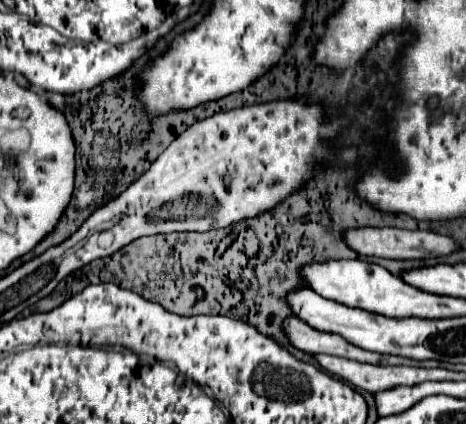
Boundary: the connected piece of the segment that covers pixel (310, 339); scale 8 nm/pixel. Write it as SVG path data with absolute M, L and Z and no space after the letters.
M289 317L287 323L283 323L283 329L287 331L287 337L291 345L297 349L309 351L309 353L325 353L325 355L337 355L345 359L355 359L361 363L373 363L373 365L395 365L397 357L379 355L373 351L363 351L361 347L355 347L347 343L341 335L329 335L327 331L319 331L315 327L309 327L299 317Z

